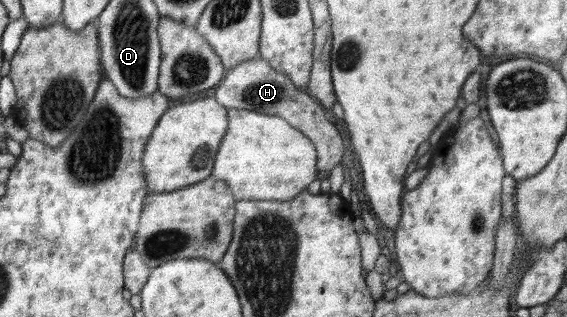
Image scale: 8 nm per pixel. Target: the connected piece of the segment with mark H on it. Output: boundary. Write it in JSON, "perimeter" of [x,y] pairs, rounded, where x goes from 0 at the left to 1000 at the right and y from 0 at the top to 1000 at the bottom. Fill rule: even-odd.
{"perimeter":[[[460,180],[430,192],[397,227],[393,249],[374,284],[377,309],[400,344],[436,344],[453,356],[497,369],[510,394],[526,407],[549,442],[559,473],[561,539],[582,539],[601,514],[610,470],[600,404],[577,375],[575,344],[541,287],[517,268],[501,230],[485,224],[471,189]]]}

